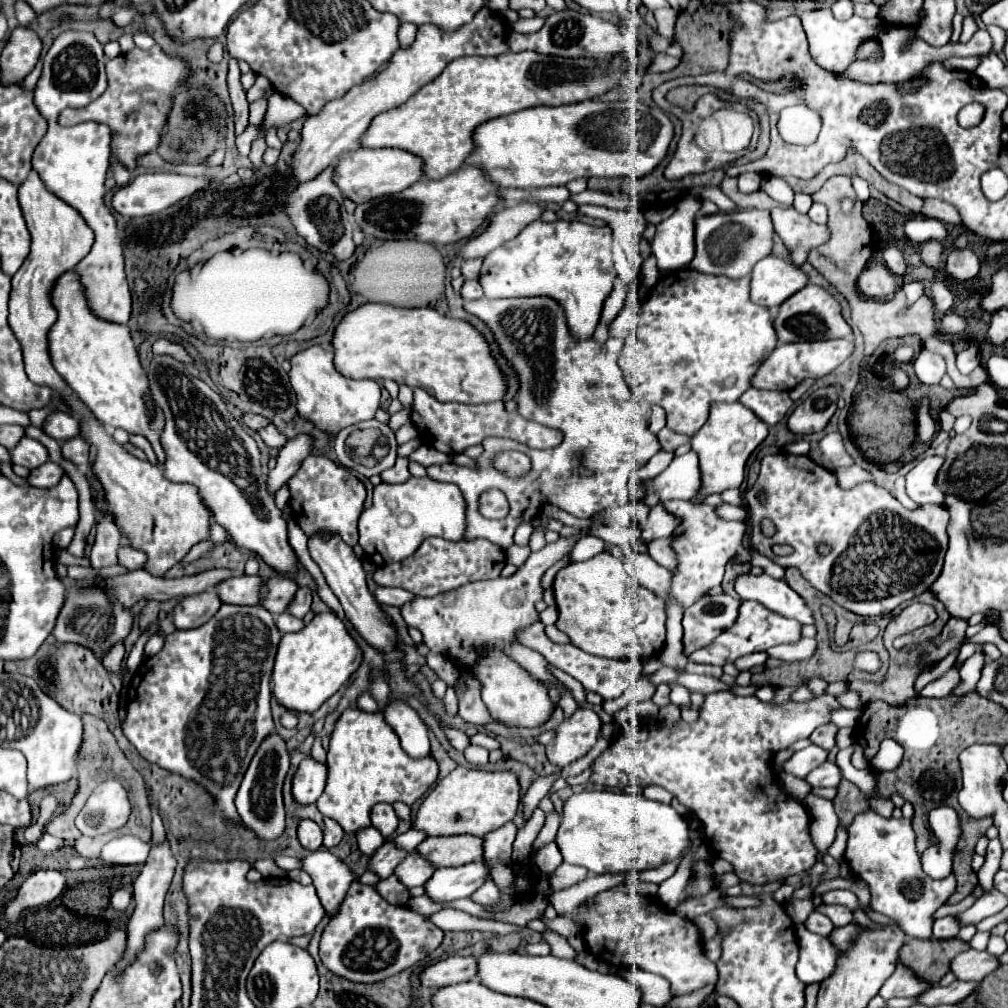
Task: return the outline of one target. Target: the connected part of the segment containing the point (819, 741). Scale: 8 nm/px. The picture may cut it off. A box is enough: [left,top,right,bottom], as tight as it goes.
[809,724,837,750]

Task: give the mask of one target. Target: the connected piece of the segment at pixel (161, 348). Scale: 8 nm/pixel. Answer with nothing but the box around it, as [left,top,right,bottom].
[153,340,191,362]

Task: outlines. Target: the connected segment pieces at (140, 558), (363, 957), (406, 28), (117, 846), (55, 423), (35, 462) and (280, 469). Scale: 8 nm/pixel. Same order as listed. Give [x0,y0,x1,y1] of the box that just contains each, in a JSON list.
[[117,544,147,570],[319,882,443,982],[399,24,417,48],[101,836,149,866],[43,412,79,442],[9,436,47,470],[267,436,311,496]]

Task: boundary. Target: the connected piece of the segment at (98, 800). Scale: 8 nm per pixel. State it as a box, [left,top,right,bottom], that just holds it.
[75,780,131,836]

